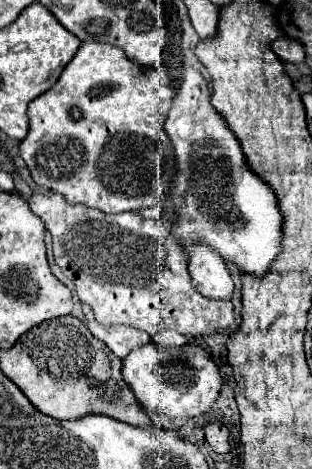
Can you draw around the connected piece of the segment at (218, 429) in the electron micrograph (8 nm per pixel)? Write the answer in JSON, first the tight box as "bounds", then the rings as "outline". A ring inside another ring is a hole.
{"bounds":[206,422,230,452],"outline":[[[210,422],[206,426],[206,442],[212,446],[214,452],[228,452],[230,450],[230,442],[228,442],[228,428],[222,422]]]}

